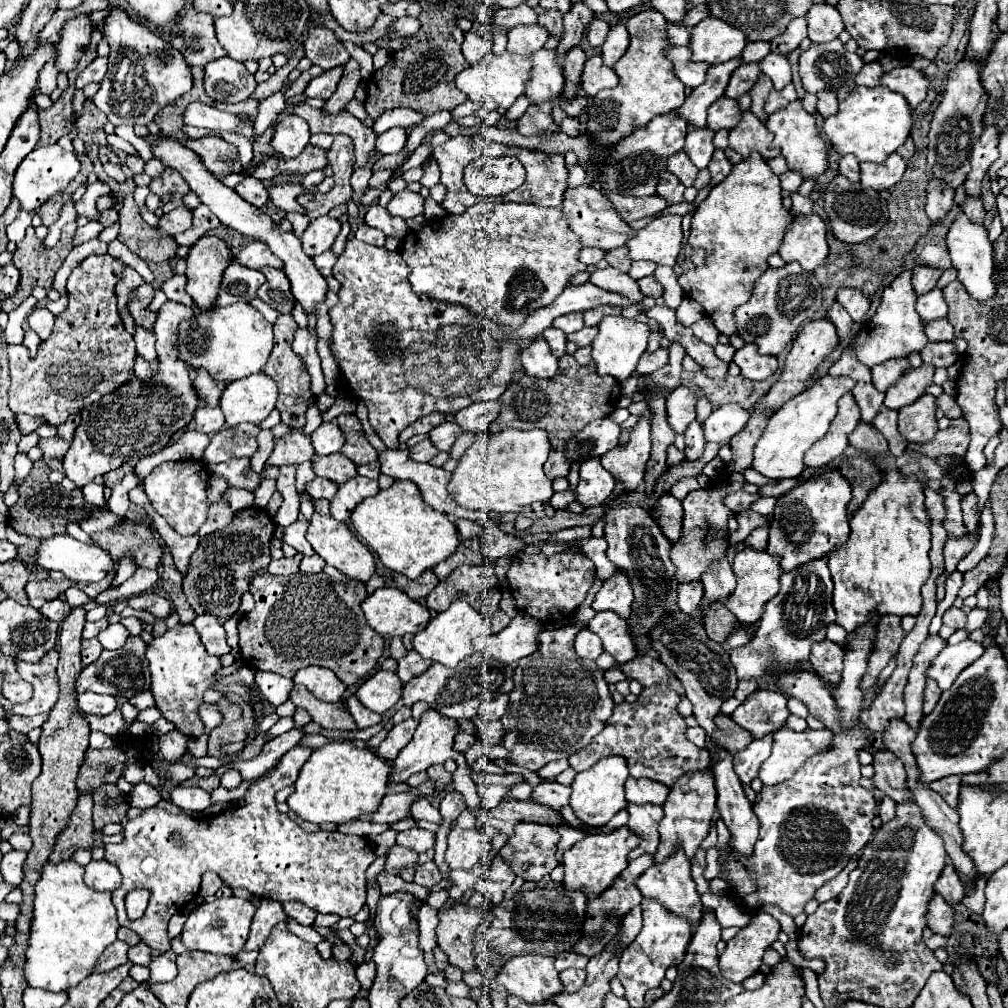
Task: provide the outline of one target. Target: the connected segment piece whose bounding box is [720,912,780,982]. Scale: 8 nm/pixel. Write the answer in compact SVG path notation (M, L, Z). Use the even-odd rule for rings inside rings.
M754 912L746 928L742 928L732 940L726 942L726 950L720 956L722 976L732 982L744 982L756 974L762 964L764 950L778 940L780 924L766 912Z

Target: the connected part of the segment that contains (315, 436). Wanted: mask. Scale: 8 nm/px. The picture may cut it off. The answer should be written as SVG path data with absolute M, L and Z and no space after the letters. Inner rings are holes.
M322 422L318 430L312 432L312 446L318 456L328 456L334 452L340 452L344 444L342 430L334 422Z

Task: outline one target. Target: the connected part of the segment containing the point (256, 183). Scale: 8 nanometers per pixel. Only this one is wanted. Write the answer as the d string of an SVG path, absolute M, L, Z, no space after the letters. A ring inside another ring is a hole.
M252 176L244 178L234 190L236 190L246 202L250 202L250 204L256 206L256 208L262 208L262 206L266 204L266 200L268 200L268 190L266 190L266 186L264 186L260 180L252 178Z

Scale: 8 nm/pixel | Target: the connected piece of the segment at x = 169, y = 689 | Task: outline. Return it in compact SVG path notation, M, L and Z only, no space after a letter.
M178 624L176 628L168 628L160 636L152 634L152 642L146 648L146 658L150 662L152 692L156 706L162 710L162 716L168 718L176 726L176 730L186 736L198 738L200 734L204 734L198 706L202 704L202 694L214 684L214 672L222 668L220 660L216 656L208 656L192 624Z

